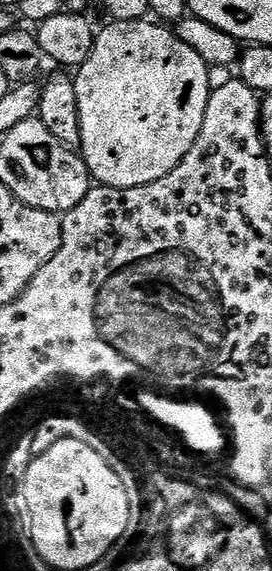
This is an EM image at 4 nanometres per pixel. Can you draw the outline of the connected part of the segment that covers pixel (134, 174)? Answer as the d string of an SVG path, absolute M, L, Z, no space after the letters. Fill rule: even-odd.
M111 20L107 24L104 30L100 29L96 33L93 52L89 52L89 60L85 60L85 64L78 67L74 75L77 112L81 112L81 140L83 141L81 157L87 164L87 171L98 185L113 188L137 188L141 184L153 184L153 180L161 180L161 176L173 172L173 168L181 164L185 152L193 148L193 140L197 140L197 132L201 132L201 124L205 120L205 108L209 104L209 96L212 92L209 86L208 65L205 60L201 60L201 56L197 56L197 52L193 52L193 48L189 48L189 44L185 44L175 35L174 29L158 21L117 22Z

